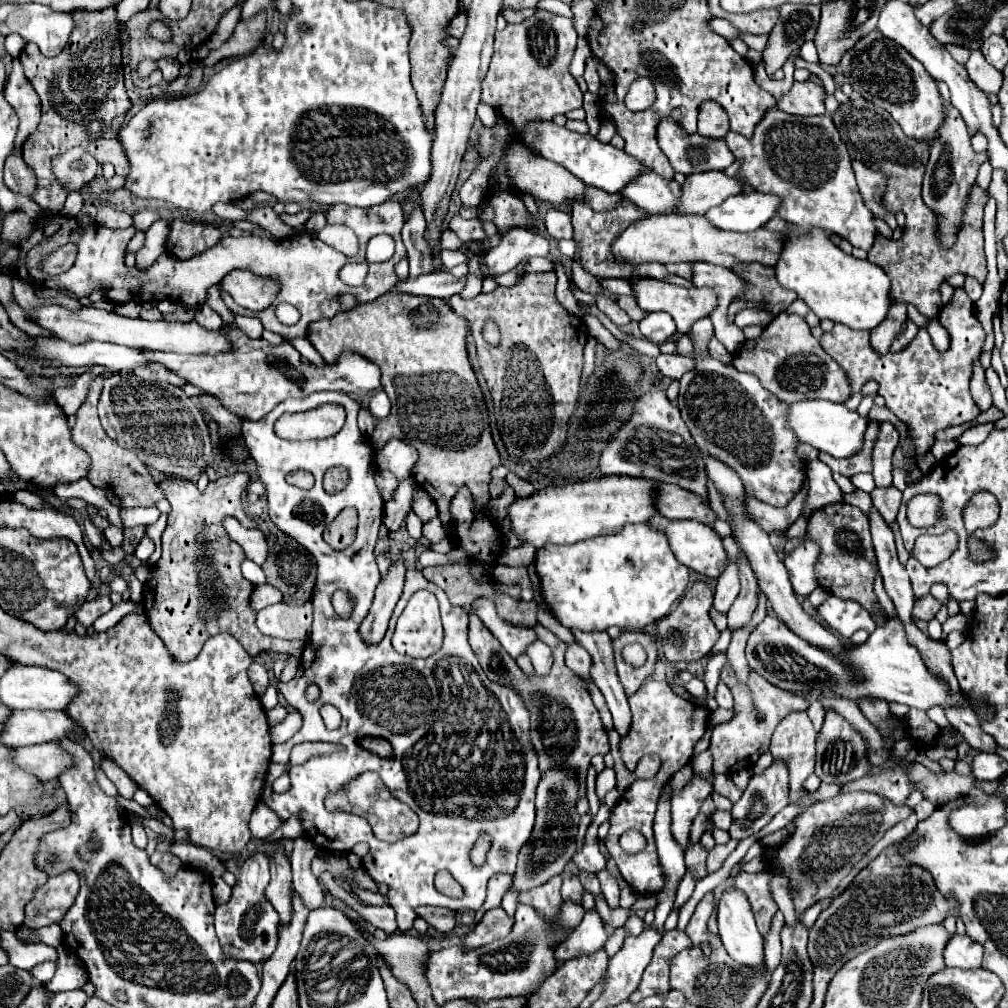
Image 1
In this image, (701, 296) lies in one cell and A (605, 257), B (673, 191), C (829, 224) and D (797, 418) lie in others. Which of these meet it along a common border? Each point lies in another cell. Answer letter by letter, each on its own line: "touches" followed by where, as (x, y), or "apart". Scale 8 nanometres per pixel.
A: touches (663, 280)
B: apart
C: apart
D: apart

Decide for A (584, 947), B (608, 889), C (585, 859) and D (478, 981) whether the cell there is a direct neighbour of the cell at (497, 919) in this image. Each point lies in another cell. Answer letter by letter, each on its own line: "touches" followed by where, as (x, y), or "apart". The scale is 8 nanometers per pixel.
A: apart
B: apart
C: apart
D: touches (491, 941)

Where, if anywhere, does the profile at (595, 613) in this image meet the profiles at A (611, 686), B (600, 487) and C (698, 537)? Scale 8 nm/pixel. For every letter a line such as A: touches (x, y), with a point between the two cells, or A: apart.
A: touches (588, 631)
B: touches (591, 536)
C: touches (668, 545)

